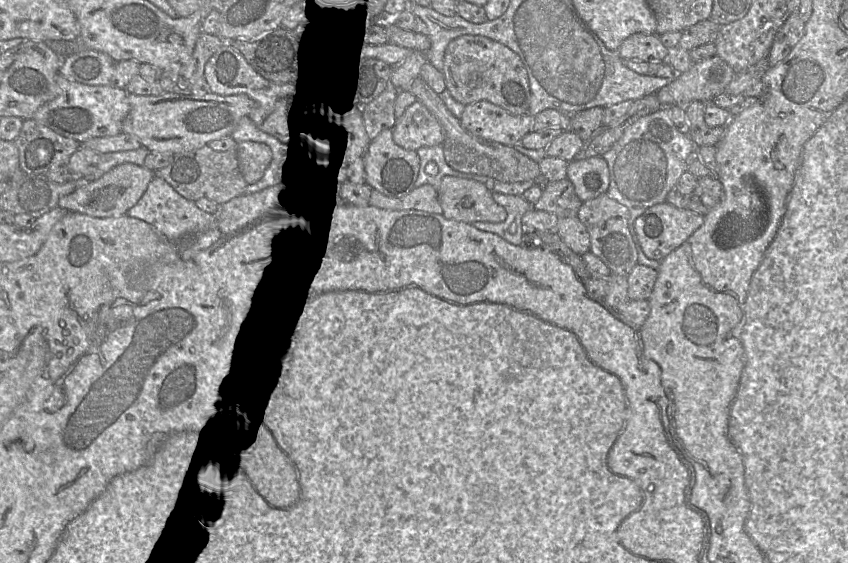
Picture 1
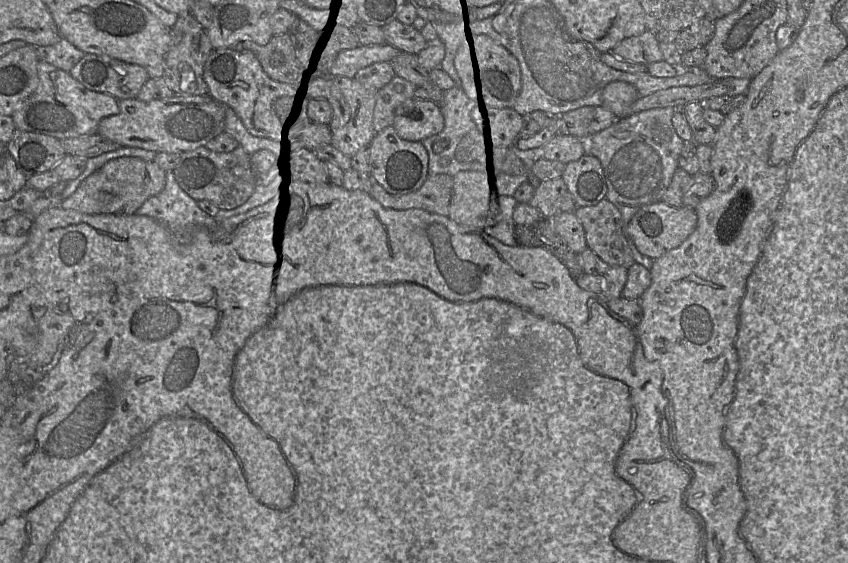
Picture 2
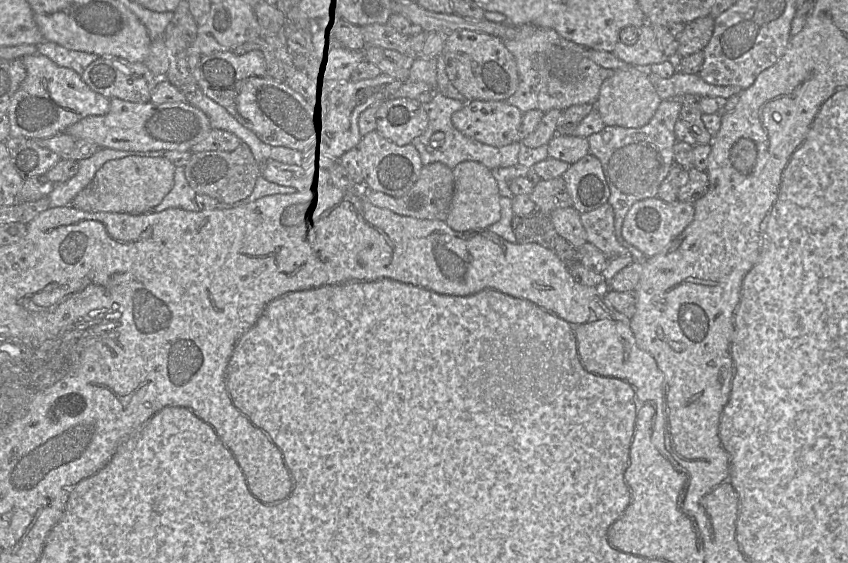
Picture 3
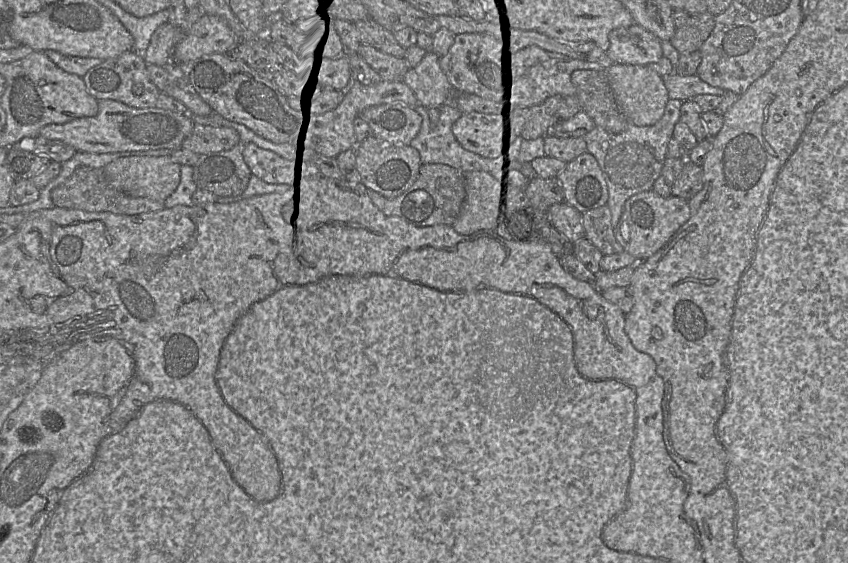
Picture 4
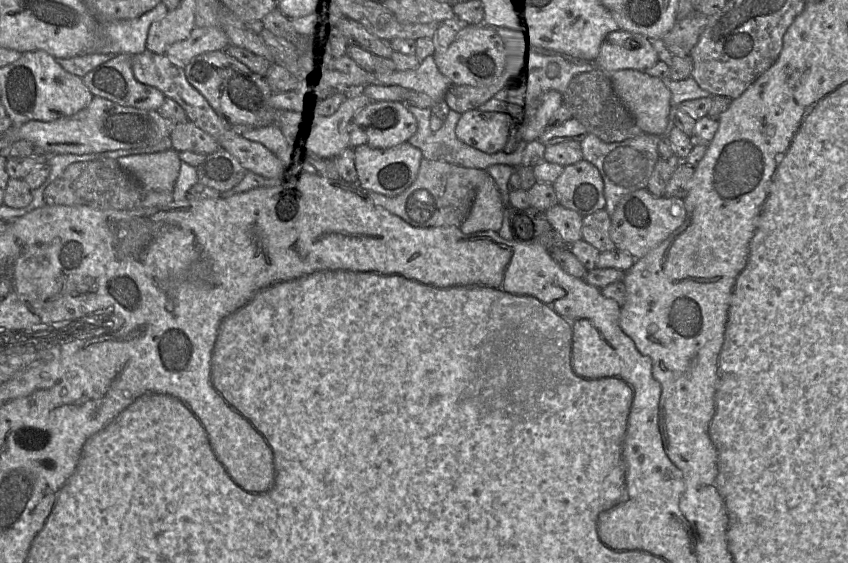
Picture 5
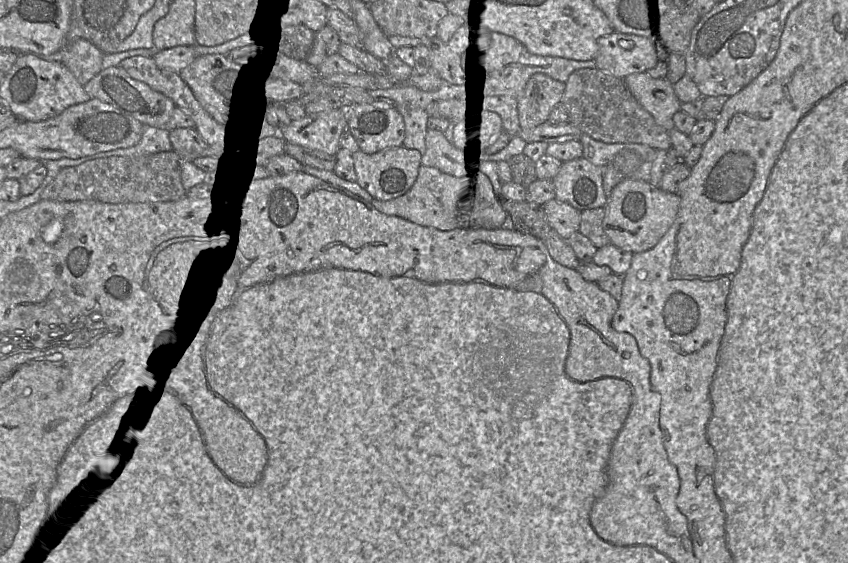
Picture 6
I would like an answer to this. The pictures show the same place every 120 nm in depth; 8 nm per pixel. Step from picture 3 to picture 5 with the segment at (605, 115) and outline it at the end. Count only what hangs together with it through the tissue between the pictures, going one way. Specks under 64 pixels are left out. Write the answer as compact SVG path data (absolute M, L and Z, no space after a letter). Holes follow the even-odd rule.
M634 69L615 71L611 75L611 80L617 96L633 115L637 126L642 132L657 136L668 135L672 101L671 92L664 80L652 77L646 74L645 71Z

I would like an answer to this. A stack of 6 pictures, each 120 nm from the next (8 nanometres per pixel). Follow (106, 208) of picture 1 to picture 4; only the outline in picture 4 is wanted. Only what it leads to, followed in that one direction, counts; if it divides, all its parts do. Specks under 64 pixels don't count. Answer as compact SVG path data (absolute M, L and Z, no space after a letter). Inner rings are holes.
M126 156L115 159L104 167L112 187L134 198L165 202L180 183L180 164L171 156Z

